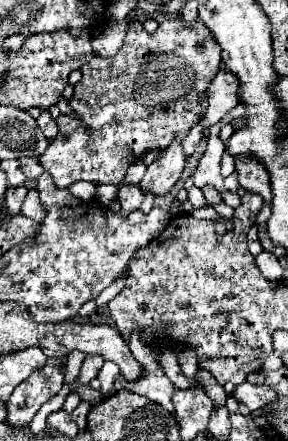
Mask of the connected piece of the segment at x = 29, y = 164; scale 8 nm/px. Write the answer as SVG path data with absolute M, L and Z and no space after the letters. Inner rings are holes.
M19 159L19 163L21 163L23 173L25 173L29 179L37 179L37 177L41 177L43 167L41 167L39 159Z

